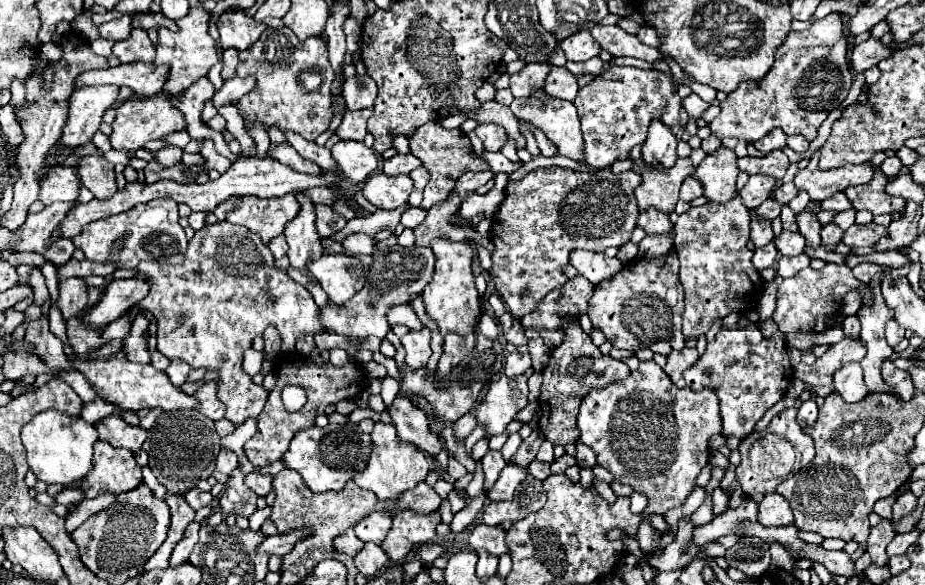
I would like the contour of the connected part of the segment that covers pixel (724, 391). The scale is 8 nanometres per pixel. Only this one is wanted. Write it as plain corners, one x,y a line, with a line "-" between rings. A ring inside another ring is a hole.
751,323
745,329
719,331
699,361
685,369
683,377
693,391
713,389
721,401
723,435
745,439
755,431
755,425
765,411
787,393
793,381
793,367
789,363
785,335
777,331
771,339
765,339
759,327

